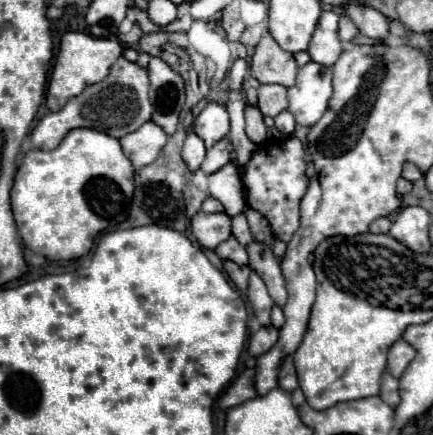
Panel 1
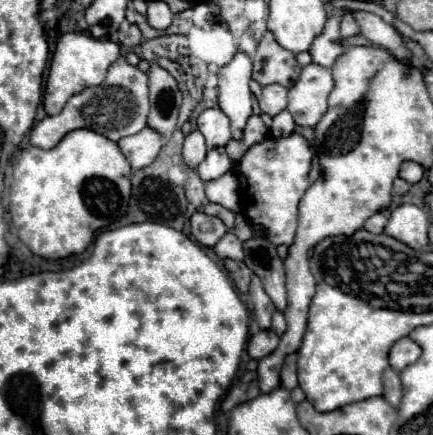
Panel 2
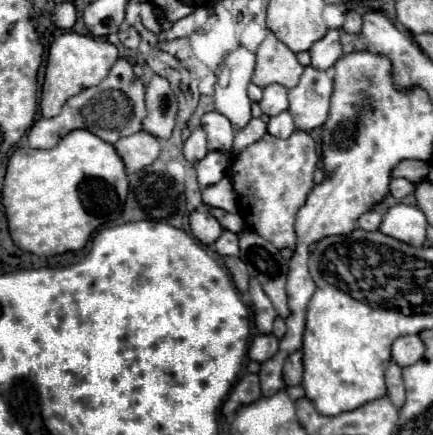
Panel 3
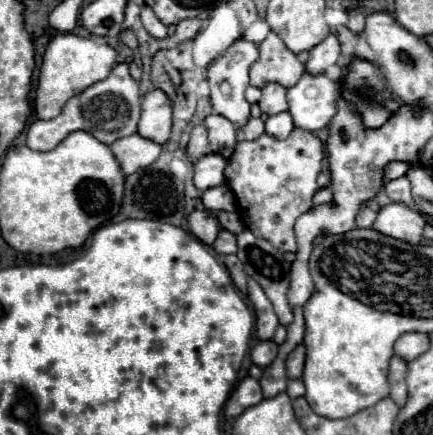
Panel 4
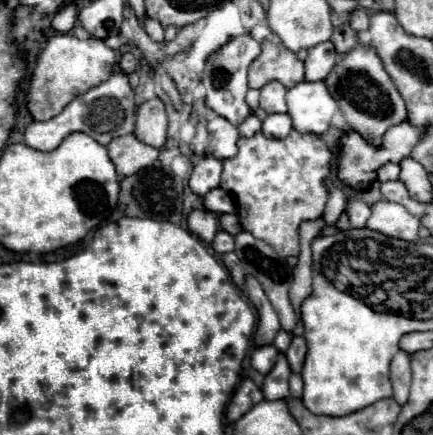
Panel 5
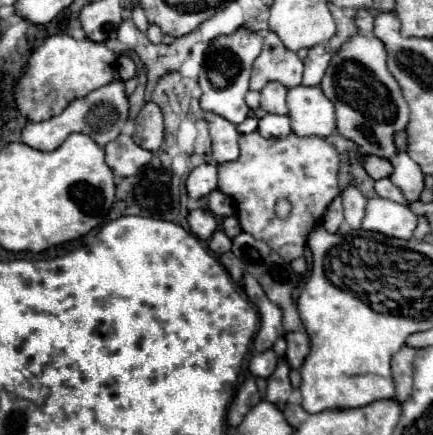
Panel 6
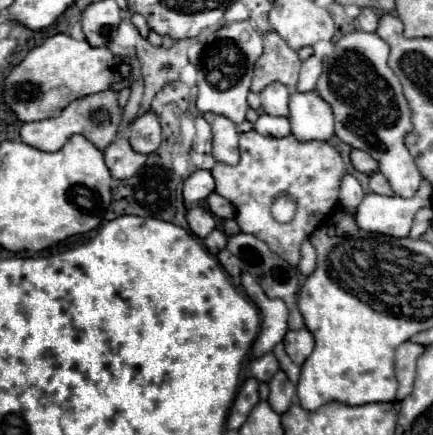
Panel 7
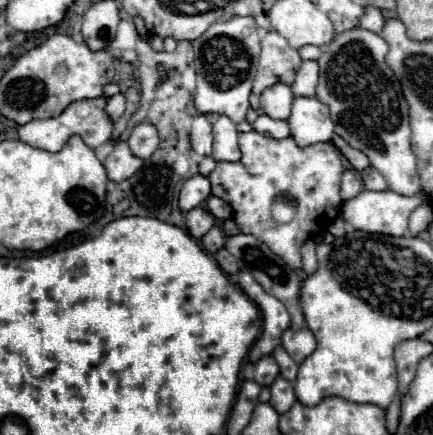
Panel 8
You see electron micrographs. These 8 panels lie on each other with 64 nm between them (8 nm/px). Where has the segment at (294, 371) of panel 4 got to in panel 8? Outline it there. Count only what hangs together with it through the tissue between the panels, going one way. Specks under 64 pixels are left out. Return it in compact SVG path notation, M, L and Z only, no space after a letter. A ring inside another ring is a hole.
M288 328L282 336L282 346L292 356L292 360L296 360L296 364L302 364L304 358L314 352L316 338L312 336L312 332L308 328L302 328L302 330Z

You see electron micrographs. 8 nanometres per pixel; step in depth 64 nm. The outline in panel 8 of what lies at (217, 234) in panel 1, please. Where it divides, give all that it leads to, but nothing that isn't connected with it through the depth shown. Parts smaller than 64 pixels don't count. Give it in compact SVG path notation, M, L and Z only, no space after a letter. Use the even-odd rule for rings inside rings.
M192 208L186 212L186 226L194 238L202 238L212 226L214 226L214 216L204 210L204 208Z

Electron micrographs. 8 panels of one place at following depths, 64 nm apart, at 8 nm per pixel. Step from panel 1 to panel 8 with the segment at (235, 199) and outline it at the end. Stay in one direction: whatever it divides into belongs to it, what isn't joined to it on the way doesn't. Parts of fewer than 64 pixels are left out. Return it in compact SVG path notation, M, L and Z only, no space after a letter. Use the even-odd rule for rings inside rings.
M210 196L210 198L208 198L208 210L210 210L216 218L220 218L220 220L232 218L232 206L230 206L228 202L216 198L216 196Z

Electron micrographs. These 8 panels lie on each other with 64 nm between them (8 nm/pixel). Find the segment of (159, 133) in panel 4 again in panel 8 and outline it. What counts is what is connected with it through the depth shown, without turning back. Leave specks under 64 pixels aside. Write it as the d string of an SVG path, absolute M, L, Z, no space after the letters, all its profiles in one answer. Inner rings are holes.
M140 122L134 126L130 138L128 138L128 146L132 150L134 156L146 160L154 154L154 150L158 148L160 138L158 138L158 130L154 124L150 122Z

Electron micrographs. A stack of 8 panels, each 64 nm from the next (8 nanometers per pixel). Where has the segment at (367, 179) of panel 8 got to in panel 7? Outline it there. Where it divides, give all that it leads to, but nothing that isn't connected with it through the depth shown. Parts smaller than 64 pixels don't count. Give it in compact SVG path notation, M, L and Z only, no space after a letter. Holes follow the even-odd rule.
M380 172L370 176L370 188L372 188L372 192L382 194L382 196L394 196L388 180L384 180L384 174L380 174Z

